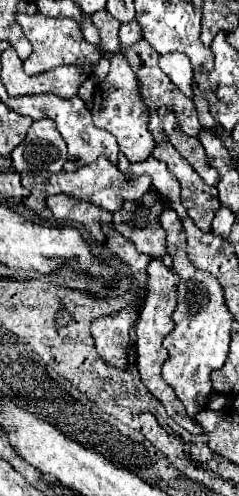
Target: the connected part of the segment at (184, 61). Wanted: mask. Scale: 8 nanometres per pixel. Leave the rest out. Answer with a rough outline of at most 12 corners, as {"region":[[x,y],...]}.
{"region":[[167,53],[159,67],[175,87],[193,95],[193,69],[183,53]]}

